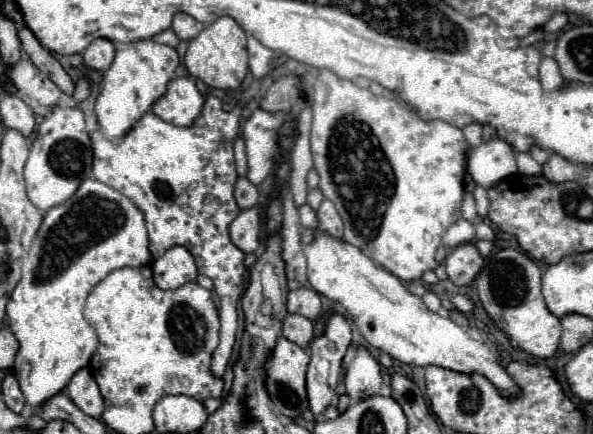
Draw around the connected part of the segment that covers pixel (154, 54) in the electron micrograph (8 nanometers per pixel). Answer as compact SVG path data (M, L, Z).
M152 39L134 41L116 51L114 63L104 73L96 99L96 115L102 133L108 135L108 139L120 139L126 131L130 131L130 127L152 107L152 103L164 95L166 83L174 77L178 63L176 49L160 45Z

